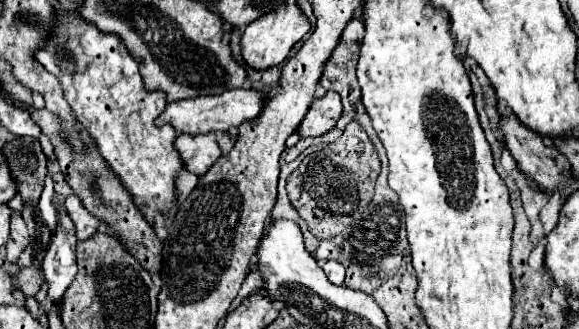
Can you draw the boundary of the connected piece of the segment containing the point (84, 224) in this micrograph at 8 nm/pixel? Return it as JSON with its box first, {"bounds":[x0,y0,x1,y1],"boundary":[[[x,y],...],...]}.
{"bounds":[64,194,100,240],"boundary":[[[70,194],[64,202],[66,210],[68,210],[68,216],[72,218],[74,222],[74,228],[76,228],[76,236],[78,240],[84,240],[84,238],[90,238],[92,234],[98,232],[98,226],[100,222],[82,206],[82,202],[78,200],[76,194]]]}

